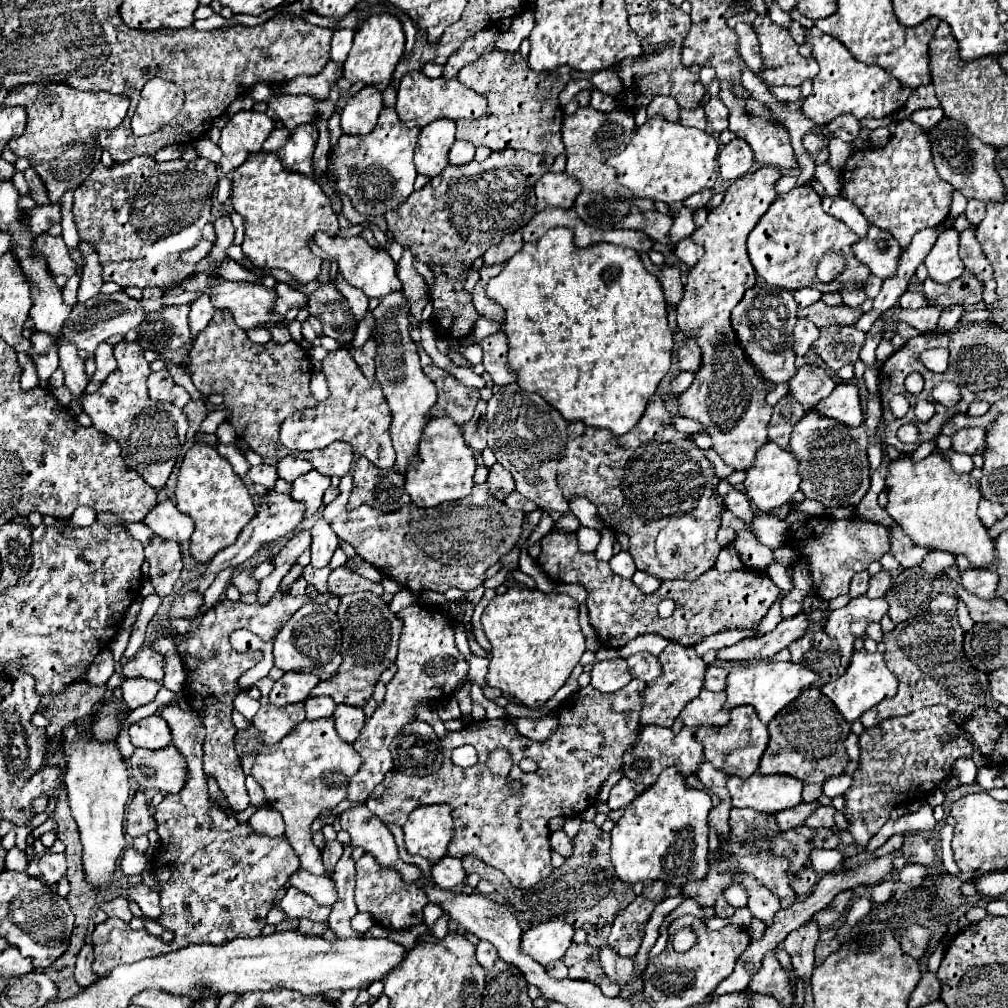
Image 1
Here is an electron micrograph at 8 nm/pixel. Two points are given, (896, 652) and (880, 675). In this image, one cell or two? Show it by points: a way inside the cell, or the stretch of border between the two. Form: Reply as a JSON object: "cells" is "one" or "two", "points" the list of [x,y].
{"cells":"two","points":[[879,703],[895,697],[899,688],[899,680],[886,666],[884,654]]}

